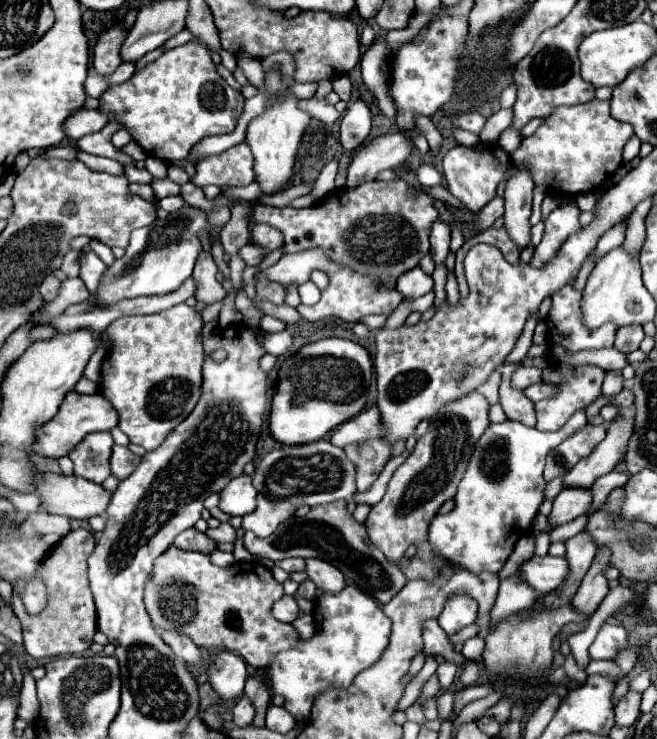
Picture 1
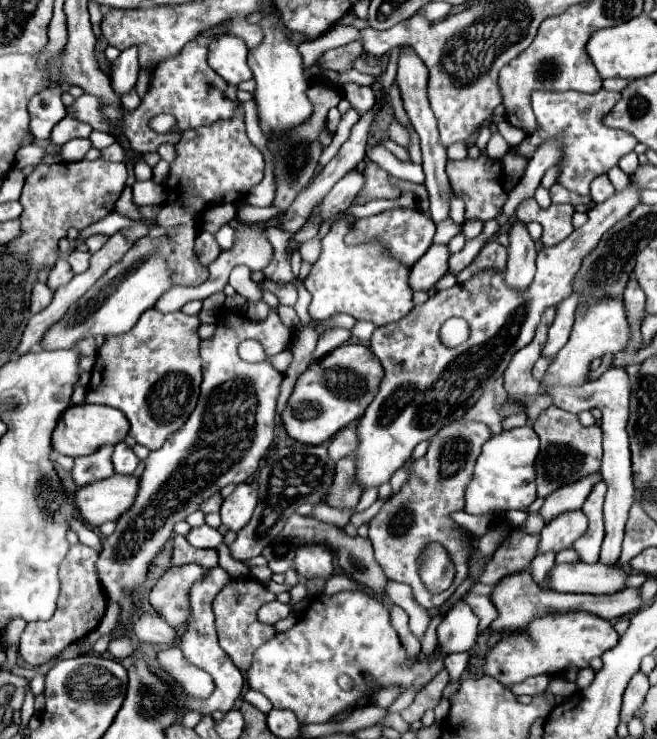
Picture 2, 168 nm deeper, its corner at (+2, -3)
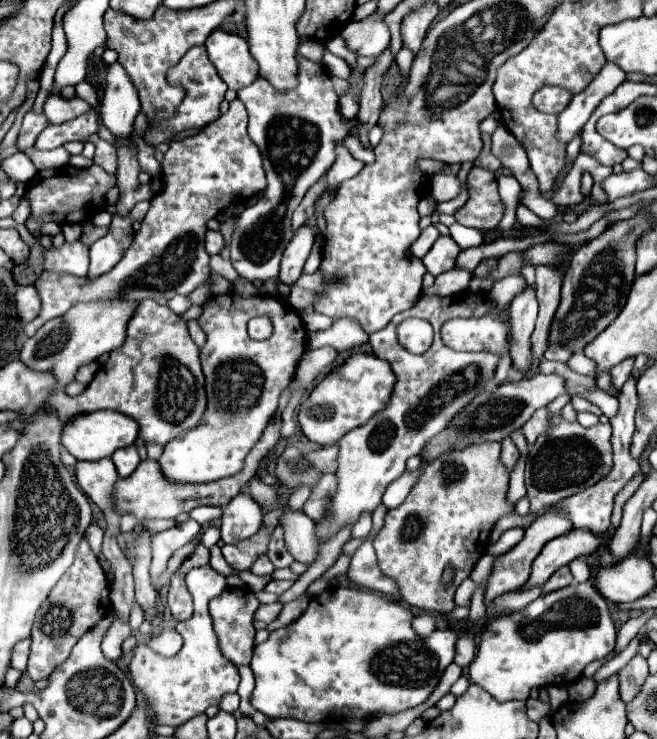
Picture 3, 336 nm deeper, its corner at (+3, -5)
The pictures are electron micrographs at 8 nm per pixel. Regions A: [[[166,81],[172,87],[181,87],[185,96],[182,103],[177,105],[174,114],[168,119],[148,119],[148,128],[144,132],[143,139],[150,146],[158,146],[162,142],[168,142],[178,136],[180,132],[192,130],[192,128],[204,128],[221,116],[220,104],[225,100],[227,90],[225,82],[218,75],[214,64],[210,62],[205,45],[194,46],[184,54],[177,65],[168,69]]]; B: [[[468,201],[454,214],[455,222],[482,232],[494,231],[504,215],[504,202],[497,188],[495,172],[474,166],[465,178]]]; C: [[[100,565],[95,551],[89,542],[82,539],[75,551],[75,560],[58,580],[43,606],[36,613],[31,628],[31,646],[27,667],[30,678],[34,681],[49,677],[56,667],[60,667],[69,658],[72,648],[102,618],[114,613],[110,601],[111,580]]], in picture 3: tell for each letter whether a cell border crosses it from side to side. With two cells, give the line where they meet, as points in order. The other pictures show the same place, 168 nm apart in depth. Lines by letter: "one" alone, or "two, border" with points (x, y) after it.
A: one
B: one
C: one

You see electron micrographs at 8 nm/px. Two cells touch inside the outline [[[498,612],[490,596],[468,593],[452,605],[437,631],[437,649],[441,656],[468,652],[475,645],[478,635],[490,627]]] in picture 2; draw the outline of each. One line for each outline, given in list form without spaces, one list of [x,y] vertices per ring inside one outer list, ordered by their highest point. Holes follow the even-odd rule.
[[[469,592],[464,599],[473,609],[473,613],[480,618],[478,632],[484,632],[498,616],[497,609],[495,609],[490,596],[473,595]]]
[[[461,599],[452,605],[437,631],[437,649],[441,656],[453,653],[468,652],[475,645],[478,635],[480,618],[473,609]]]

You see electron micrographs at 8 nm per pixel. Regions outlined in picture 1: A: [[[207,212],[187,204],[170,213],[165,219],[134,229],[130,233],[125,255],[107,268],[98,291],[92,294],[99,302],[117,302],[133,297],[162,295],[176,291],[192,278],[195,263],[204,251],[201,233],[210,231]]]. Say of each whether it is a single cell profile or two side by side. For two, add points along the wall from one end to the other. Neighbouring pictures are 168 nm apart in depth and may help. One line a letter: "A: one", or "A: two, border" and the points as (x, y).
A: one

